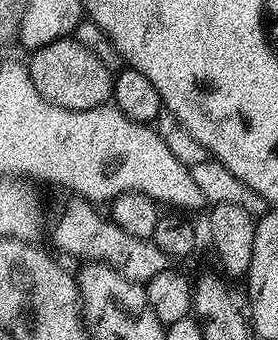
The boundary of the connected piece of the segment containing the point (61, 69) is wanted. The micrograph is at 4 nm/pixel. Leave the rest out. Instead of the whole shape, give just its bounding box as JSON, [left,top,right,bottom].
[27,39,115,111]

